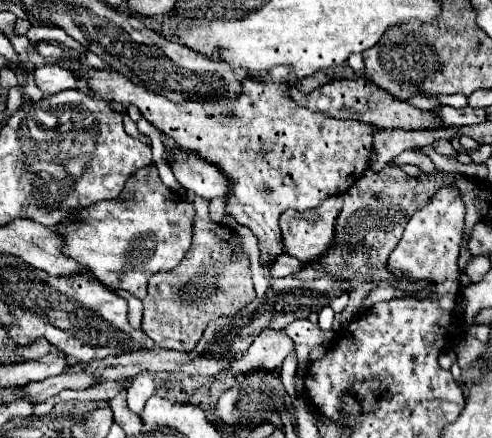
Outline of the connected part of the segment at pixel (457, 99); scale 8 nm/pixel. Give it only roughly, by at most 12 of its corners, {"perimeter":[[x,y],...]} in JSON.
{"perimeter":[[463,94],[437,95],[442,105],[457,109],[467,106]]}

